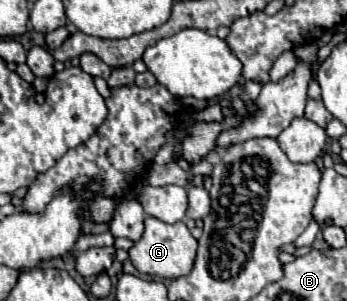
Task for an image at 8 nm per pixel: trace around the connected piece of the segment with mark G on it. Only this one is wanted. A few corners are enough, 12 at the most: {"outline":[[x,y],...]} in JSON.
{"outline":[[146,216],[128,250],[142,274],[190,274],[198,242],[184,222]]}

